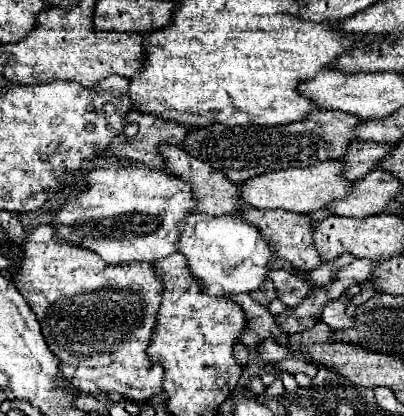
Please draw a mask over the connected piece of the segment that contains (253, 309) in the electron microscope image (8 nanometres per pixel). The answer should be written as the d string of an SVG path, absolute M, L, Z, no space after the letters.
M250 294L244 296L230 296L236 304L240 304L246 310L248 316L248 330L244 330L244 336L240 342L254 350L258 344L262 344L268 338L274 338L278 344L288 344L288 334L282 332L282 328L276 324L276 318L270 314L268 306L258 304Z

